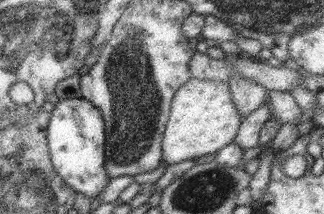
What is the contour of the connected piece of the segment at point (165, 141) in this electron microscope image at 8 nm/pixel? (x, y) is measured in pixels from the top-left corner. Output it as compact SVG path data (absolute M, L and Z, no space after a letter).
M191 77L177 89L171 101L169 119L162 134L162 159L167 164L173 164L208 153L215 154L234 140L240 122L241 113L232 101L227 82Z

